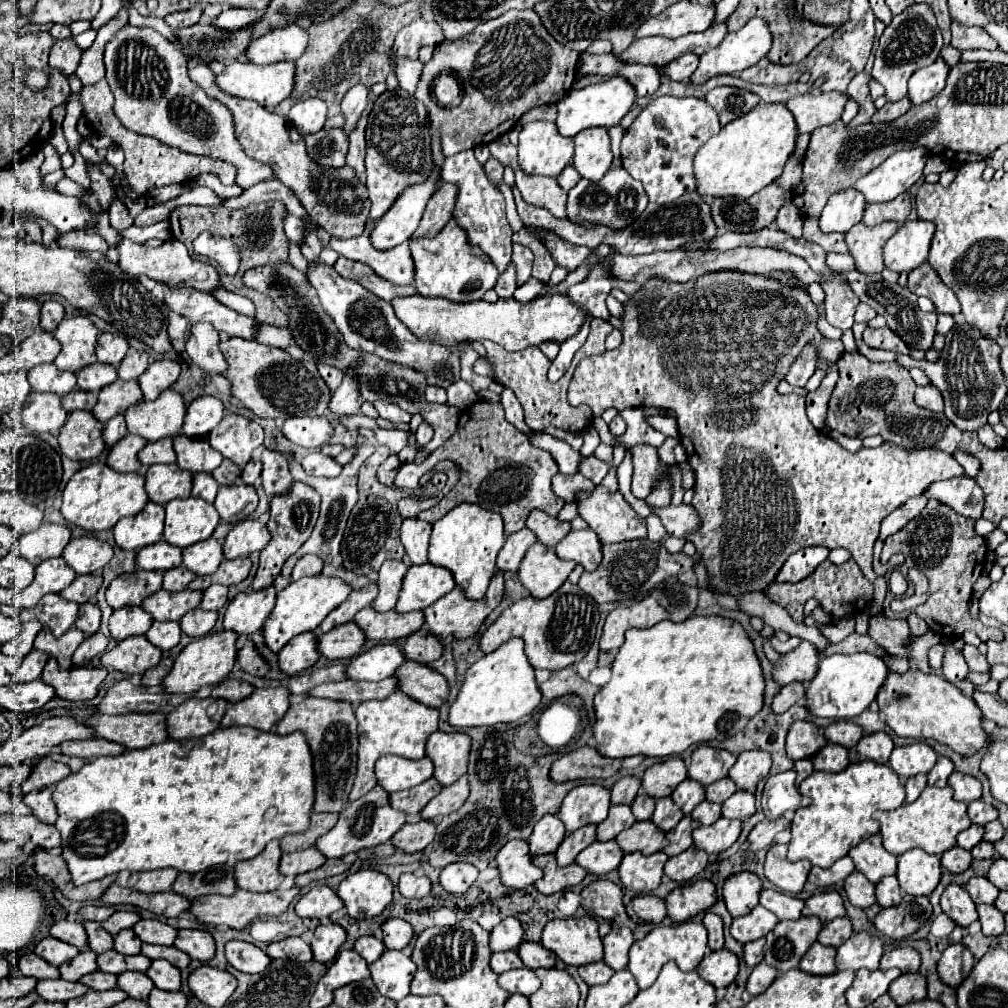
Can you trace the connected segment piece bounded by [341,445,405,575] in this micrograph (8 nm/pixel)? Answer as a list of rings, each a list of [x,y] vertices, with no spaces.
[[[379,445],[377,451],[359,467],[359,501],[351,511],[351,517],[347,521],[347,529],[343,535],[343,543],[341,543],[343,567],[357,575],[369,575],[373,571],[379,571],[379,567],[387,559],[403,559],[405,557],[405,549],[399,541],[399,527],[401,527],[403,519],[397,511],[397,501],[405,495],[379,483],[375,477],[377,467],[387,457],[389,457],[389,449]]]

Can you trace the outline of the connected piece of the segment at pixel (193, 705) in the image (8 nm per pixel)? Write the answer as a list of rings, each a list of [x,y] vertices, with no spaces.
[[[189,697],[167,715],[169,739],[183,741],[189,737],[203,737],[207,733],[213,733],[219,727],[225,709],[227,701],[223,699]]]

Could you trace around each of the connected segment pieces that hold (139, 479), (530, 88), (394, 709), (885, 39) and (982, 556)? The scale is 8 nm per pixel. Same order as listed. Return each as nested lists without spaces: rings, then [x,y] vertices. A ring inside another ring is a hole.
[[[91,463],[79,469],[63,489],[61,515],[67,523],[85,531],[103,531],[113,529],[121,517],[137,515],[147,505],[147,501],[149,497],[145,493],[145,479],[141,473],[117,473],[107,465]]]
[[[533,9],[509,11],[509,13],[505,13],[505,15],[501,15],[501,17],[493,19],[493,21],[487,21],[485,25],[477,25],[477,29],[475,29],[473,33],[469,33],[469,37],[461,37],[461,39],[457,39],[457,41],[443,41],[441,45],[437,45],[437,47],[435,47],[435,51],[433,51],[433,57],[431,57],[431,59],[425,63],[425,67],[423,67],[423,75],[421,75],[421,81],[419,81],[419,85],[417,85],[415,97],[425,105],[427,113],[429,113],[429,123],[431,123],[431,127],[433,127],[433,129],[441,129],[443,153],[445,153],[445,155],[455,155],[455,153],[459,153],[459,151],[473,149],[473,147],[477,147],[477,145],[487,145],[487,143],[495,141],[497,137],[501,137],[503,133],[507,133],[507,131],[509,131],[509,129],[511,129],[511,127],[521,119],[521,115],[523,115],[525,111],[529,111],[529,109],[533,109],[533,107],[539,107],[539,105],[557,103],[561,97],[565,97],[565,93],[567,93],[567,91],[573,87],[573,83],[575,83],[577,57],[579,57],[579,53],[575,53],[575,51],[571,51],[571,49],[565,49],[563,45],[559,45],[559,43],[557,43],[557,41],[547,33],[547,29],[545,29],[545,27],[541,25],[541,21],[539,21],[539,15],[537,15]],[[441,71],[445,71],[445,73],[453,73],[453,75],[459,79],[461,89],[463,89],[463,101],[461,101],[461,105],[459,105],[459,107],[447,109],[447,107],[437,105],[437,101],[433,99],[433,95],[431,95],[431,81],[433,81],[433,79],[437,79],[437,77],[441,75]]]
[[[401,691],[391,693],[383,701],[365,701],[357,707],[355,717],[359,721],[359,761],[357,761],[357,779],[353,791],[349,795],[351,801],[363,797],[377,783],[373,775],[373,765],[383,755],[401,755],[405,759],[423,759],[425,757],[425,741],[431,733],[437,731],[439,711],[427,707],[423,703],[413,701]]]
[[[915,3],[901,15],[895,15],[889,27],[885,29],[883,37],[879,39],[873,73],[871,73],[873,79],[885,87],[885,99],[887,101],[903,99],[907,95],[907,79],[913,75],[913,71],[931,65],[939,57],[941,47],[943,47],[943,37],[929,5]]]
[[[929,501],[927,507],[919,517],[909,521],[901,531],[885,539],[881,561],[887,563],[893,553],[903,553],[905,563],[903,567],[917,567],[921,573],[929,577],[929,601],[915,607],[913,613],[917,613],[921,619],[927,621],[929,629],[939,635],[963,635],[963,631],[971,629],[975,631],[981,641],[1003,641],[1003,631],[983,625],[979,619],[973,619],[969,615],[969,601],[973,593],[975,581],[981,577],[985,563],[987,563],[987,543],[983,537],[979,537],[973,529],[975,521],[969,517],[963,517],[949,509],[947,505],[941,505],[939,501]]]

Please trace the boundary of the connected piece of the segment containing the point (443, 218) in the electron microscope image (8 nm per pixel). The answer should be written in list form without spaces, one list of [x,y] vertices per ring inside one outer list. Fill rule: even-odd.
[[[443,183],[443,187],[429,199],[423,219],[417,227],[417,231],[413,233],[413,239],[417,239],[417,237],[433,239],[451,219],[455,199],[457,199],[457,187],[451,183]]]

